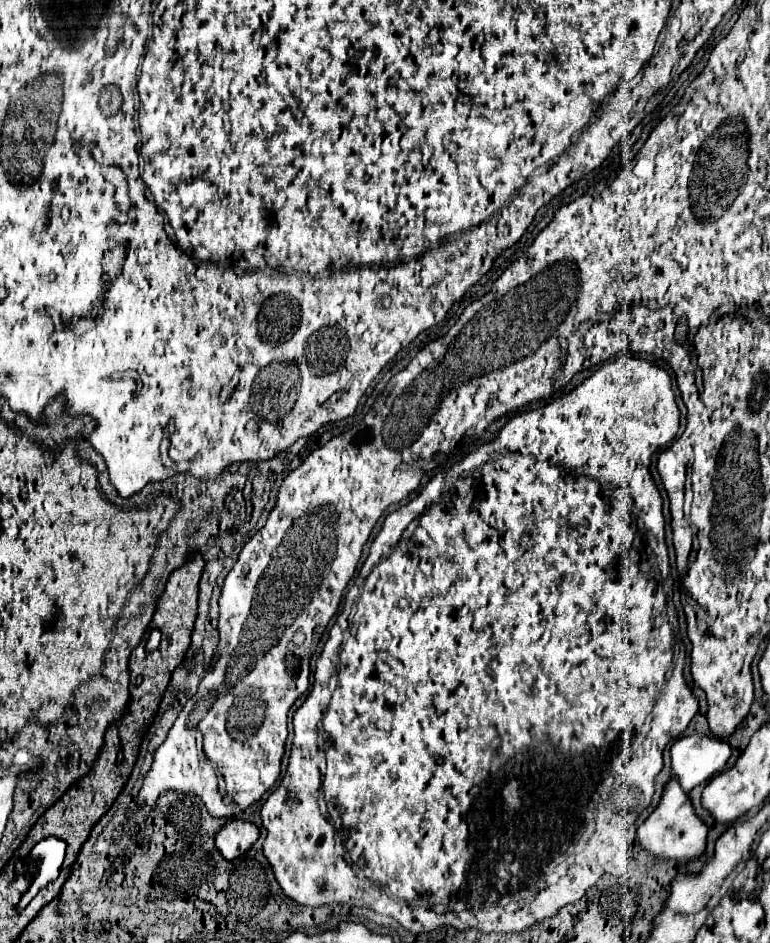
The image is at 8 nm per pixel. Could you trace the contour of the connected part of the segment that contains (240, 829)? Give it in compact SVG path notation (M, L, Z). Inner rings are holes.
M233 819L217 831L215 845L221 851L221 855L231 861L243 855L257 839L259 839L259 829L253 823Z

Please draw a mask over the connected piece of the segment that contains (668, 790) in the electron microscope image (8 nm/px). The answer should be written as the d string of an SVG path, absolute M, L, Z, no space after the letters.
M671 775L663 787L663 795L661 795L659 805L645 819L645 823L639 827L637 839L639 839L639 845L649 855L655 855L659 859L689 859L689 857L697 857L705 851L707 833L709 833L709 827L695 813L689 793L685 793L683 787L679 787L679 779L675 779L675 775Z

